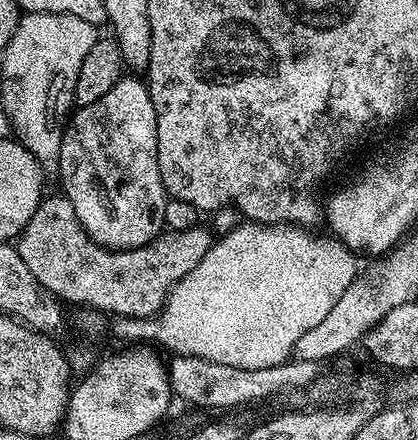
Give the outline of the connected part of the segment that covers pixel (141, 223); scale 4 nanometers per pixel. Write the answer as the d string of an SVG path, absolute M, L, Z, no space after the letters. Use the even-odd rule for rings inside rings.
M133 73L122 77L95 105L77 107L68 120L65 136L59 141L55 168L61 174L60 190L75 205L83 229L99 245L112 251L142 247L166 230L165 186L157 156L157 114L144 78Z

